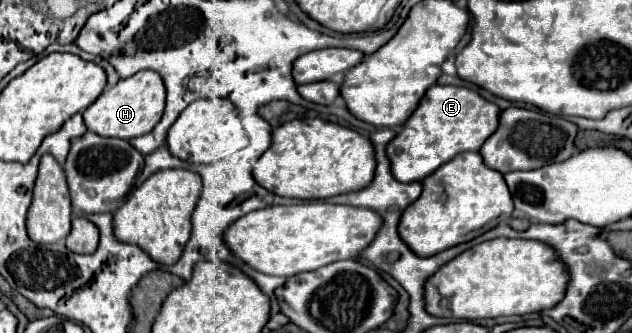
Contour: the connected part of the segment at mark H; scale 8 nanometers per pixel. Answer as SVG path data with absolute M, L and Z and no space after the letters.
M139 71L127 79L119 79L111 89L103 91L93 105L83 111L83 121L89 131L101 137L133 139L149 133L161 119L165 109L165 85L155 71Z

